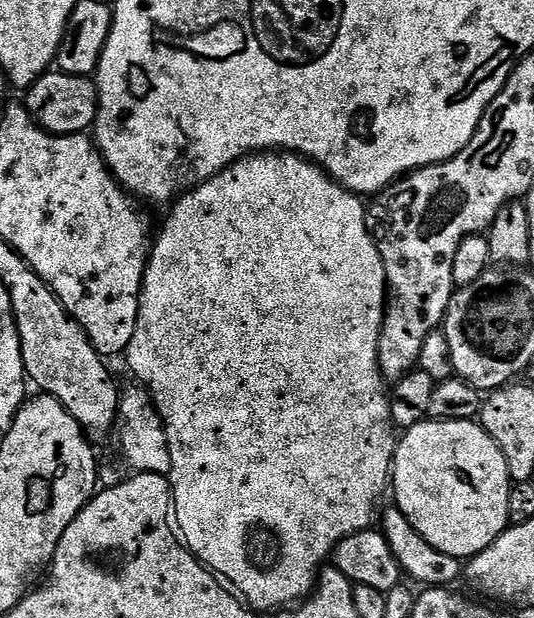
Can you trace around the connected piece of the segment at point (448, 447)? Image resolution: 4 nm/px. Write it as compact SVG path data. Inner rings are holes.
M426 420L415 424L410 430L404 431L400 435L397 443L397 451L393 453L393 469L391 471L391 498L395 501L396 509L403 512L405 519L411 524L411 528L415 528L415 532L419 532L419 536L423 536L423 540L427 540L427 544L431 544L439 552L443 552L452 558L468 560L476 556L479 552L483 552L490 544L501 534L505 533L509 526L509 517L507 516L507 496L509 495L509 473L507 472L507 460L503 460L503 452L499 452L499 444L495 444L495 440L491 440L491 436L487 436L487 432L481 427L480 421L477 420Z

